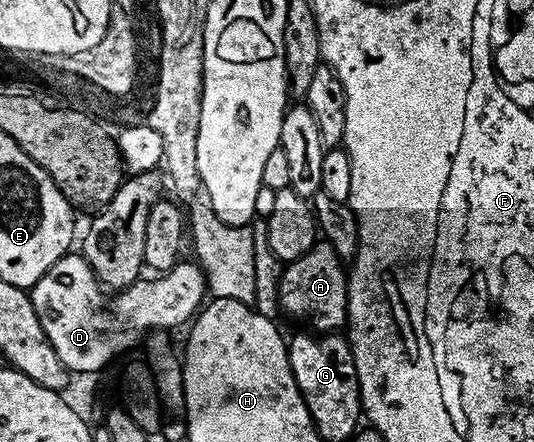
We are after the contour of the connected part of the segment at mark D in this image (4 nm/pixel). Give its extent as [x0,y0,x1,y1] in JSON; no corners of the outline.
[28,251,207,375]

